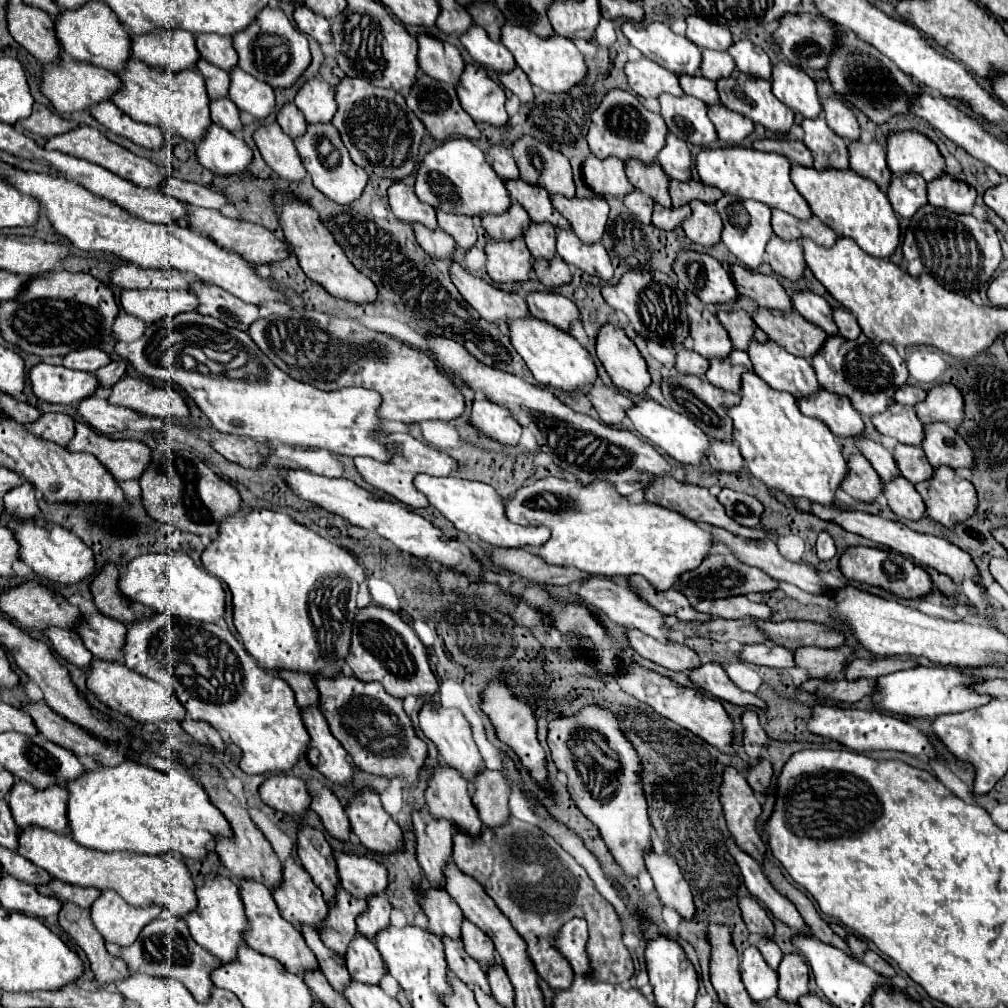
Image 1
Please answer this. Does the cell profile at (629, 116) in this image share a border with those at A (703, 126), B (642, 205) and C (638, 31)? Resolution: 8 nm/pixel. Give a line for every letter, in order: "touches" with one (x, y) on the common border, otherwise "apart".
A: touches (665, 122)
B: apart
C: apart

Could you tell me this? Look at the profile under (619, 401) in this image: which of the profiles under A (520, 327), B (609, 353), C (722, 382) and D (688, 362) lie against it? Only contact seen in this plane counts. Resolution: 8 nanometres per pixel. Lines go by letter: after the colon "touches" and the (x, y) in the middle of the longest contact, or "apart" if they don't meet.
A: touches (591, 386)
B: touches (618, 389)
C: apart
D: apart

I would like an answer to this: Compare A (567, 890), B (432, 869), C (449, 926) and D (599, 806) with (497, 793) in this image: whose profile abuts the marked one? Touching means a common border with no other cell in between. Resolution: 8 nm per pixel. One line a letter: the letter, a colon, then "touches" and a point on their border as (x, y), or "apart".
A: touches (497, 827)
B: apart
C: apart
D: apart

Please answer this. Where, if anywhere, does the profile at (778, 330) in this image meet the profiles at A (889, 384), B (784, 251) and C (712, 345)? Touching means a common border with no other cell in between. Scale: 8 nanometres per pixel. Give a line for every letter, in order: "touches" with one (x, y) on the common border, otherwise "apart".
A: touches (820, 349)
B: apart
C: apart

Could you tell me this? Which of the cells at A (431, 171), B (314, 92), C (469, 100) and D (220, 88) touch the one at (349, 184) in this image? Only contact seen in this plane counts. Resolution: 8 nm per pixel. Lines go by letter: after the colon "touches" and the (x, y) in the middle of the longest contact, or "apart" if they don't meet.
A: apart
B: touches (318, 123)
C: apart
D: apart

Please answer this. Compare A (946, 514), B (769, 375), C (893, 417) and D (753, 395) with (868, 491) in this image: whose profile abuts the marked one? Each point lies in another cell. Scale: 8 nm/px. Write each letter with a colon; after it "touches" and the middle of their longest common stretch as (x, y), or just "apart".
A: apart
B: apart
C: apart
D: touches (847, 473)

